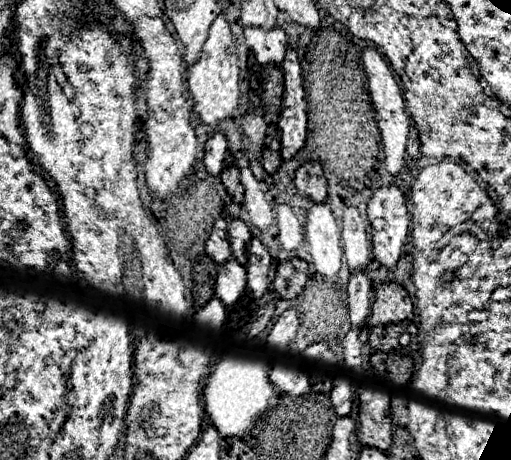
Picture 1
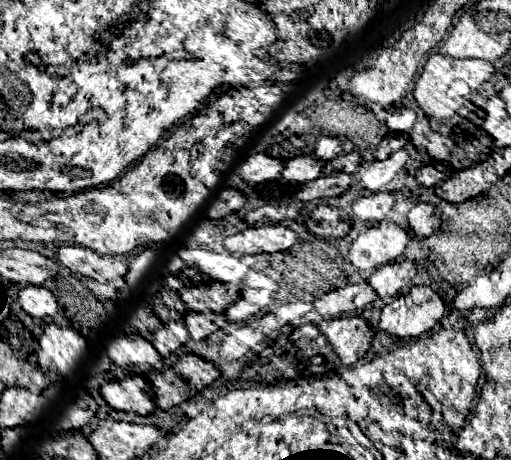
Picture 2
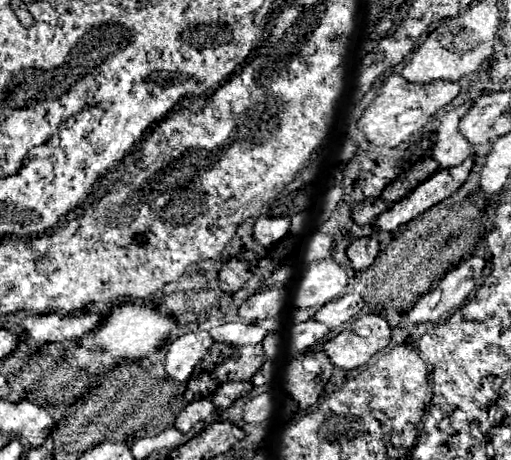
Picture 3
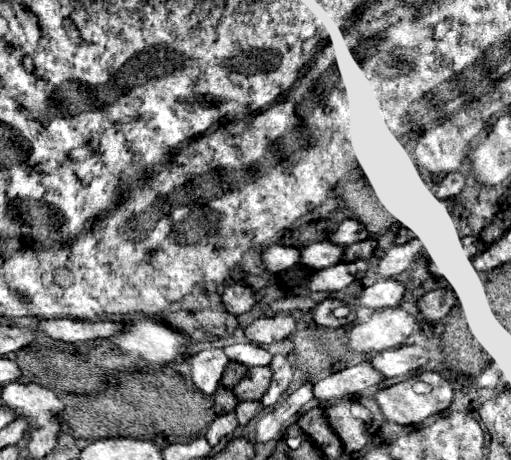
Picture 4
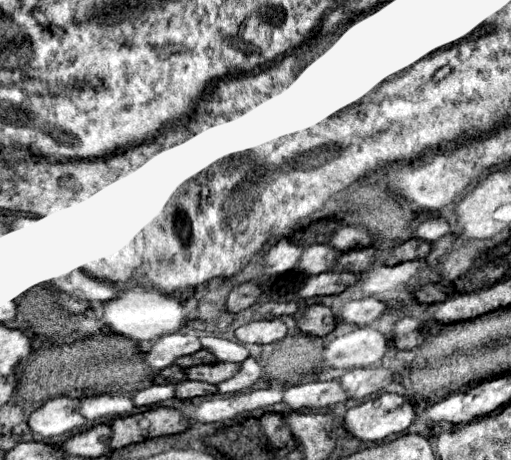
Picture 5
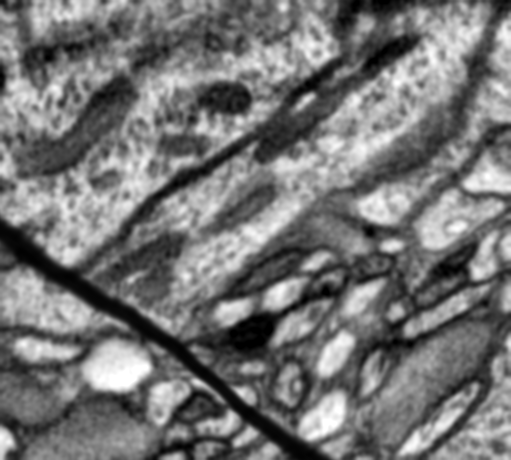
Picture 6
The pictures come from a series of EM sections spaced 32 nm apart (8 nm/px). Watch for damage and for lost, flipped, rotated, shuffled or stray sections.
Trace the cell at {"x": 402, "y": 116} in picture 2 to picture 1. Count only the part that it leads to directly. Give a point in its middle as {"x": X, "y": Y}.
{"x": 216, "y": 147}

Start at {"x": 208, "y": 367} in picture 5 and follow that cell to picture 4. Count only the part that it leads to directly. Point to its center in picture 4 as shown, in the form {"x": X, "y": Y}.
{"x": 256, "y": 385}

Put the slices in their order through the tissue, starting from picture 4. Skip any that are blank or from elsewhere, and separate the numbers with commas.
4, 3, 6, 5, 2, 1

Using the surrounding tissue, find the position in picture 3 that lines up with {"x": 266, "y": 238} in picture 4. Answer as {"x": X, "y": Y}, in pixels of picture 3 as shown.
{"x": 256, "y": 211}

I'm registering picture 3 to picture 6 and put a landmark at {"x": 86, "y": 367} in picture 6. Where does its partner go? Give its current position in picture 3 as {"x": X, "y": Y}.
{"x": 100, "y": 338}

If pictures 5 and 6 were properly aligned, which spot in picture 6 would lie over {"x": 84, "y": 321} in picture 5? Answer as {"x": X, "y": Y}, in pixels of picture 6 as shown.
{"x": 59, "y": 393}

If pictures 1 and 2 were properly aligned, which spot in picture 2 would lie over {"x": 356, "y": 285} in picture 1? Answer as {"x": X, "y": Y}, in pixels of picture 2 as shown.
{"x": 352, "y": 294}

